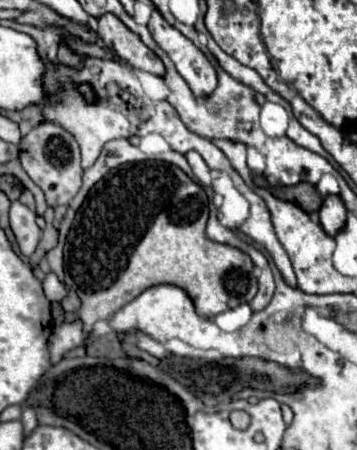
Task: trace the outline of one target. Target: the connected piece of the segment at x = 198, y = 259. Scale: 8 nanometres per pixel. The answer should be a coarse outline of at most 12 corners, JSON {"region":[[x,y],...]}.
{"region":[[177,166],[109,170],[65,242],[85,334],[157,284],[213,318],[257,294]]}

